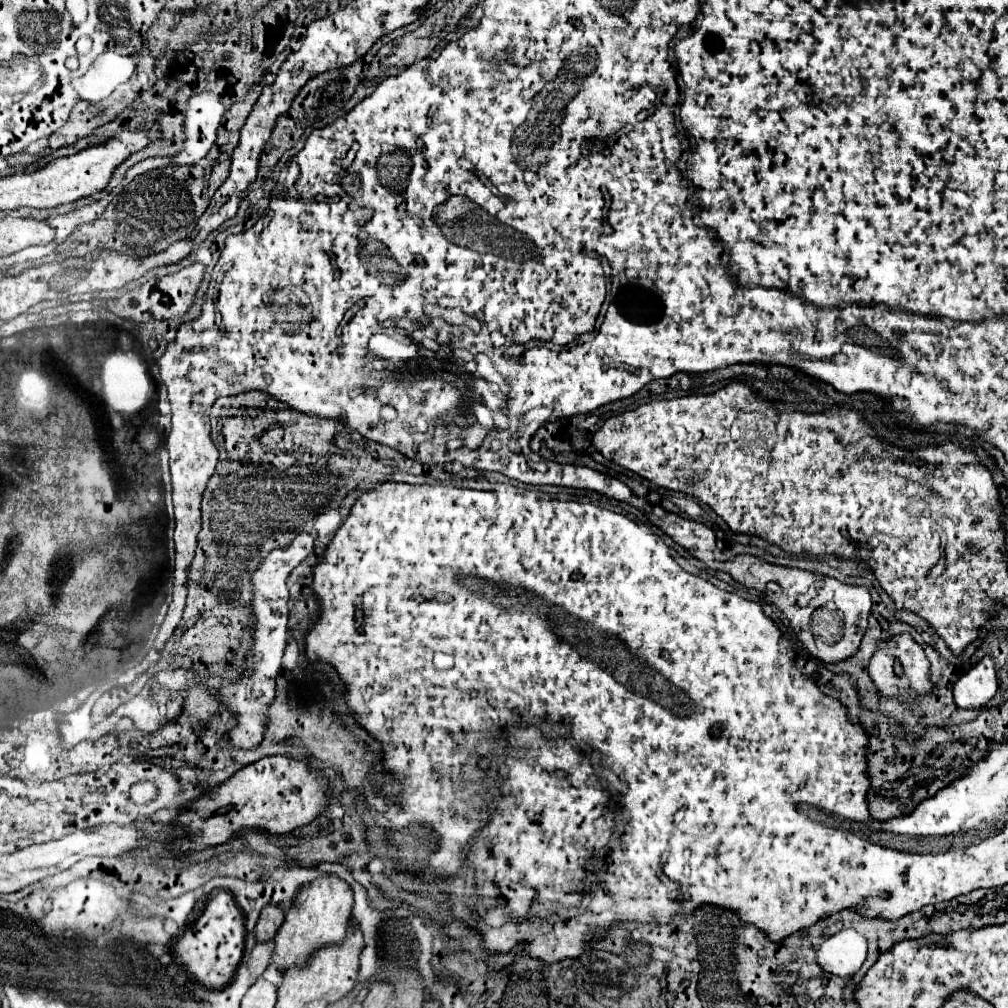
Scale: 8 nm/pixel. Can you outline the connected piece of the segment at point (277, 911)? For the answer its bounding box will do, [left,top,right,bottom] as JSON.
[255,903,283,941]

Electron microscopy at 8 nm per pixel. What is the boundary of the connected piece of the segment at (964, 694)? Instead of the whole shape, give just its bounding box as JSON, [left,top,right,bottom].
[955,655,997,709]

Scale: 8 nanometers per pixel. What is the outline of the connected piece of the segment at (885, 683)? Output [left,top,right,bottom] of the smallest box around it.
[869,633,935,699]

